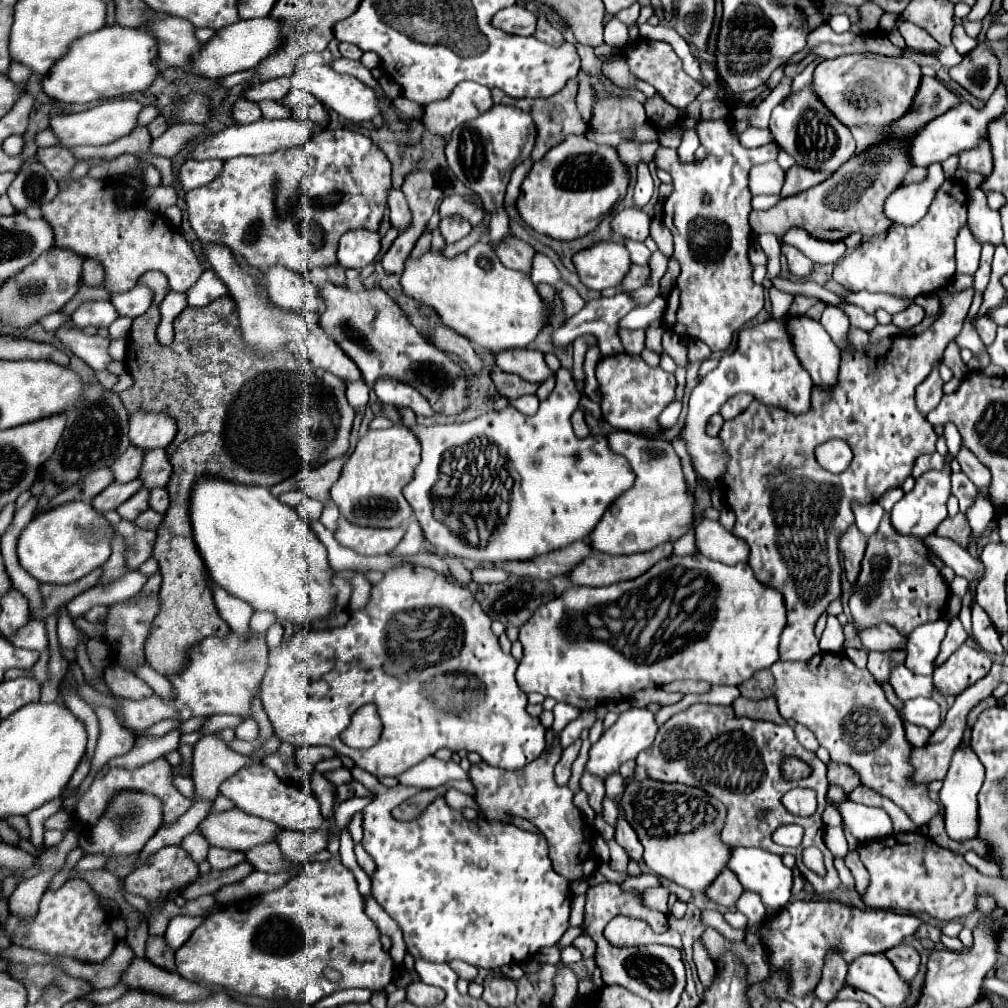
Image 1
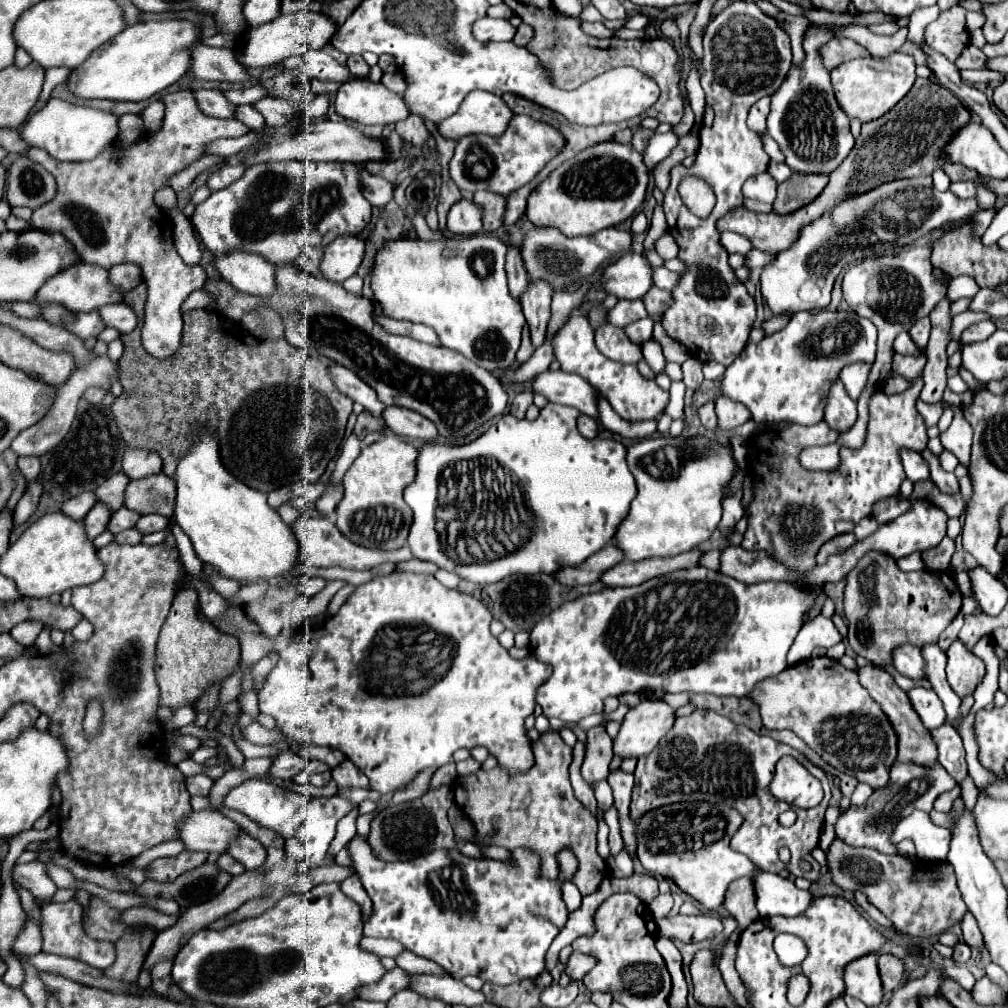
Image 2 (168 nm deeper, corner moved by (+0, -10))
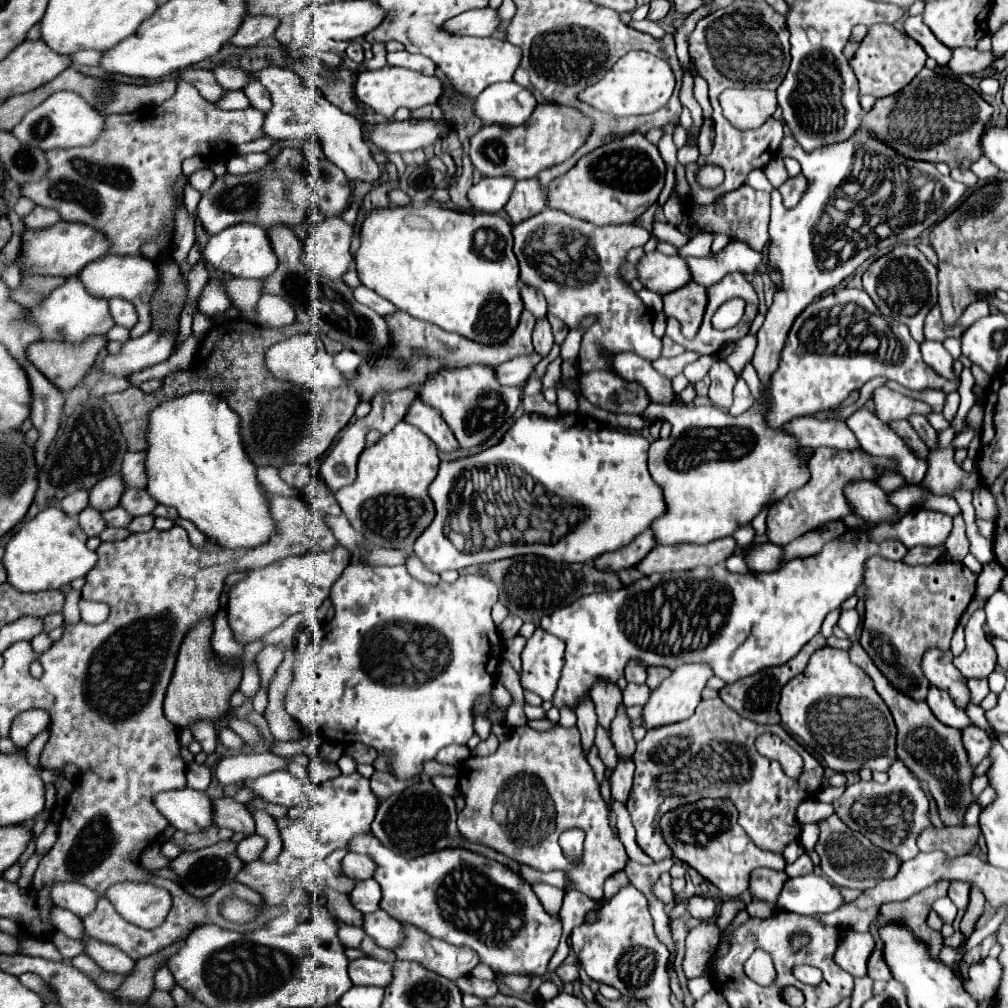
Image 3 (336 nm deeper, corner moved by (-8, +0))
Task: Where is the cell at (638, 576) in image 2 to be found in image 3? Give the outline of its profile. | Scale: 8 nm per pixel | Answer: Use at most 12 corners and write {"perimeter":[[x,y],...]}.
{"perimeter":[[734,537],[708,545],[656,545],[636,567],[646,573],[718,565],[734,555]]}

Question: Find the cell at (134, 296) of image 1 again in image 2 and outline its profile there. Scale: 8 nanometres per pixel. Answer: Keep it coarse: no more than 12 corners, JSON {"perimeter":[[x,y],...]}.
{"perimeter":[[126,303],[100,307],[106,327],[130,333],[138,325]]}

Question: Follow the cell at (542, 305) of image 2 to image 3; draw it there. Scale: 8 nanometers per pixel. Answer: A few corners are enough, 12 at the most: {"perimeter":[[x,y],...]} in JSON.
{"perimeter":[[536,321],[534,351],[544,359],[550,353],[554,339],[550,323]]}

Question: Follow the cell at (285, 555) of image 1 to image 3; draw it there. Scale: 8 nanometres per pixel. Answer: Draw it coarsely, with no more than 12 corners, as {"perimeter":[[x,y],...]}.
{"perimeter":[[220,395],[148,415],[146,491],[228,549],[274,537]]}

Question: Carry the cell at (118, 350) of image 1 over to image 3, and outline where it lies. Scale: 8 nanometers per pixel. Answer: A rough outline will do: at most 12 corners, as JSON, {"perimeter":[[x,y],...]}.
{"perimeter":[[108,255],[80,281],[94,297],[128,299],[140,319],[130,338],[150,331],[156,265]]}

